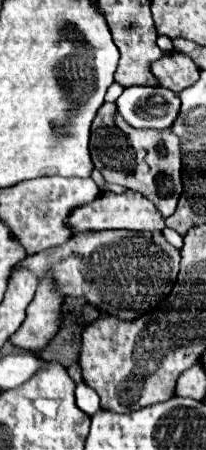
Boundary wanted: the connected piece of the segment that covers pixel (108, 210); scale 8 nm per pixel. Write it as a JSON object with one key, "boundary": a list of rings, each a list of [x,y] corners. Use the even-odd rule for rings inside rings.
{"boundary":[[[125,190],[123,194],[113,194],[113,192],[101,194],[99,198],[95,198],[95,202],[89,202],[87,206],[79,206],[79,210],[71,210],[71,218],[67,218],[67,224],[71,224],[75,234],[89,232],[89,230],[111,230],[111,228],[147,230],[147,232],[165,228],[165,220],[161,212],[155,208],[155,204],[151,204],[143,194],[135,190]]]}

